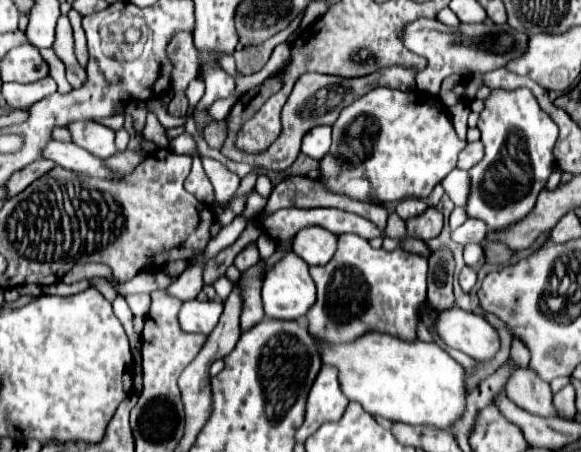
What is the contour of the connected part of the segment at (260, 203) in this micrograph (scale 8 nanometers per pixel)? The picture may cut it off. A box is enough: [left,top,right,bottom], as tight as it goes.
[243,190,267,220]

